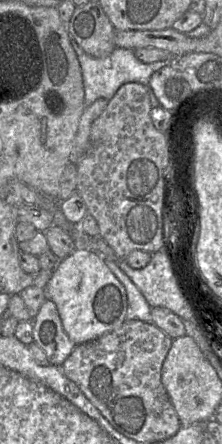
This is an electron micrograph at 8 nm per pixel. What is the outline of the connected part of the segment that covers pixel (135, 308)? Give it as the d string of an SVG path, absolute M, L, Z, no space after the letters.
M104 259L108 268L122 283L127 294L127 320L140 320L143 322L152 322L151 309L143 294L132 282L132 280L120 269L117 262Z

